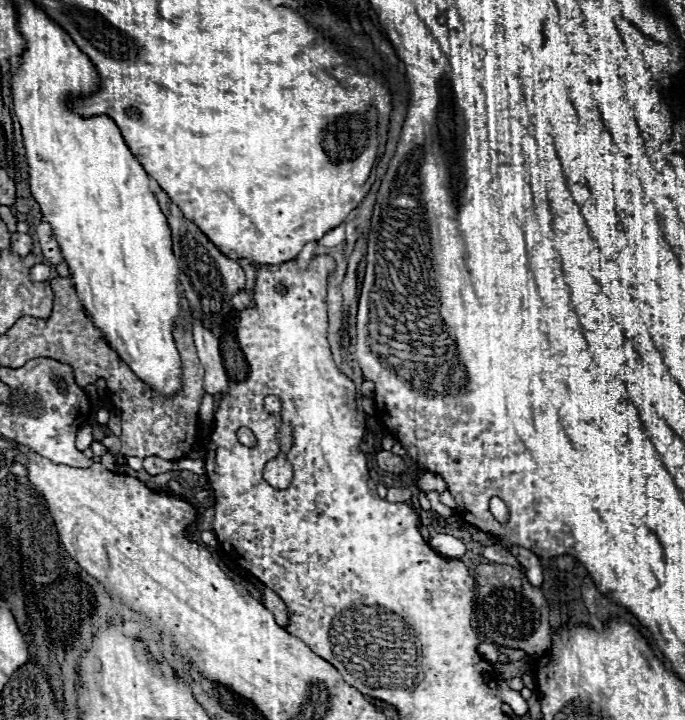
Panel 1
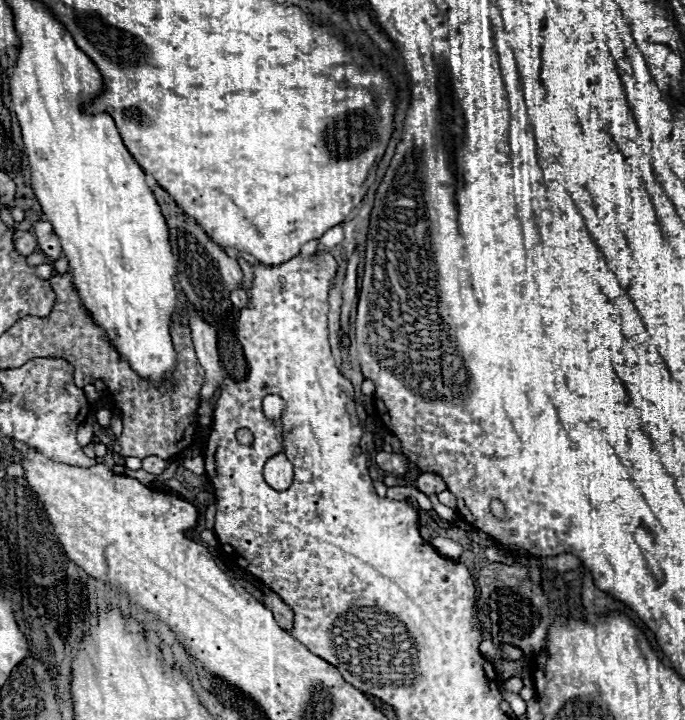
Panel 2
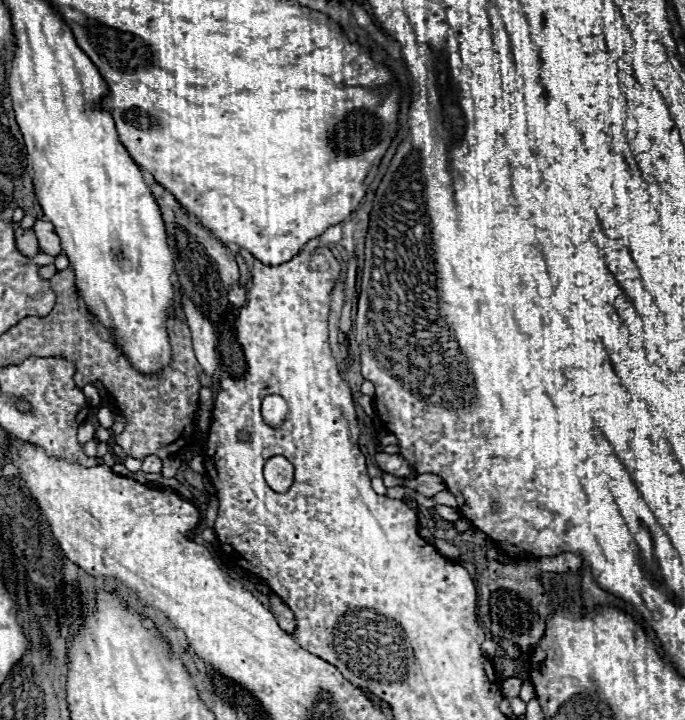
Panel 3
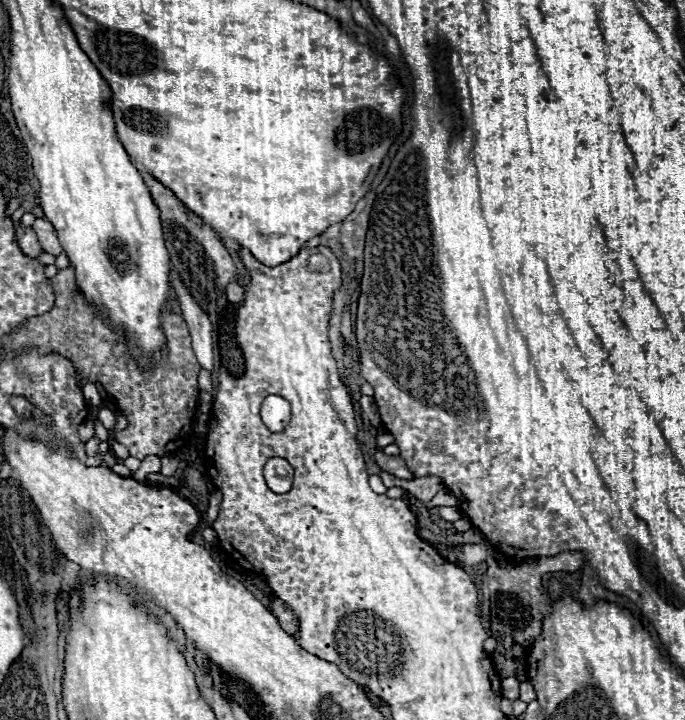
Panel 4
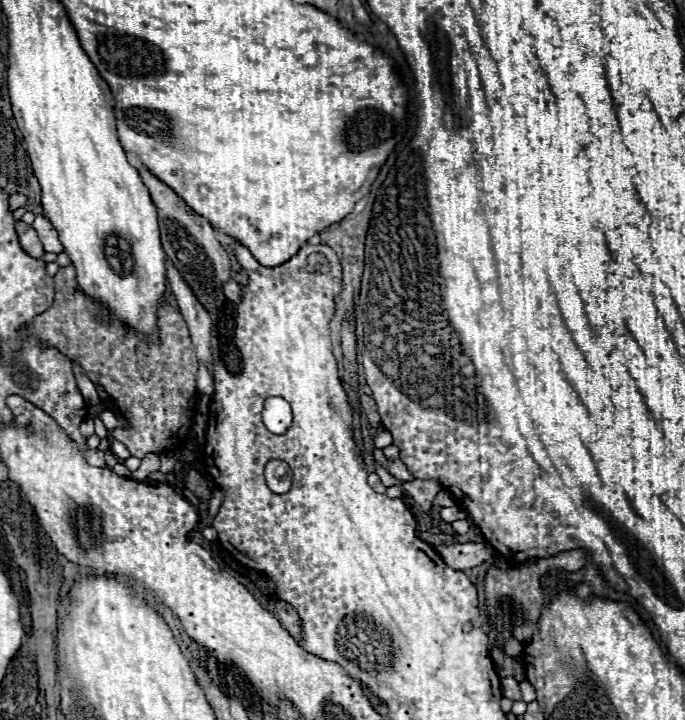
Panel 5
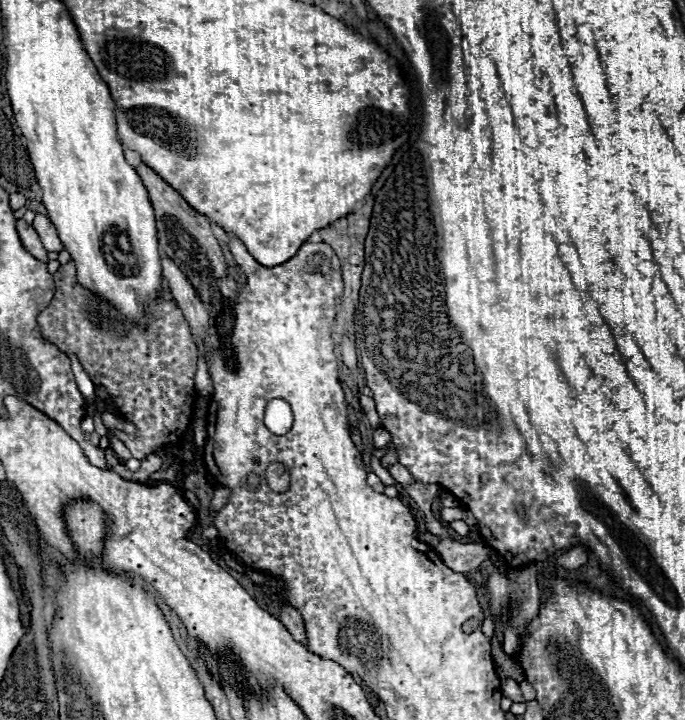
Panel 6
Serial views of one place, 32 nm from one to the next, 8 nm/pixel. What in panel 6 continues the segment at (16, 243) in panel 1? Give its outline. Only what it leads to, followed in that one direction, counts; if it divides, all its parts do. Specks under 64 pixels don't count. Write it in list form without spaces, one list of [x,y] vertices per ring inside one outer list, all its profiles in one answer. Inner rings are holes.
[[[18,220],[18,222],[16,222],[16,230],[18,230],[18,236],[20,236],[20,240],[22,240],[22,246],[24,246],[34,258],[38,258],[38,260],[42,260],[42,262],[48,262],[48,258],[46,258],[48,252],[44,250],[44,246],[42,246],[42,242],[40,242],[36,230],[32,228],[32,224],[26,224],[24,220]]]

